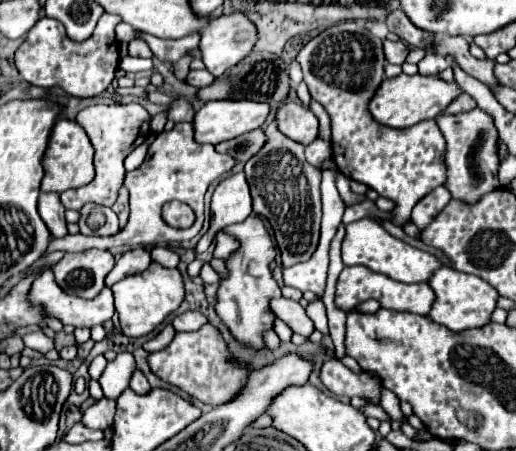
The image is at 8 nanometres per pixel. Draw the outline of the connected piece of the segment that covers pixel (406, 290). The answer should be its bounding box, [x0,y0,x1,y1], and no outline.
[336,265,434,314]

